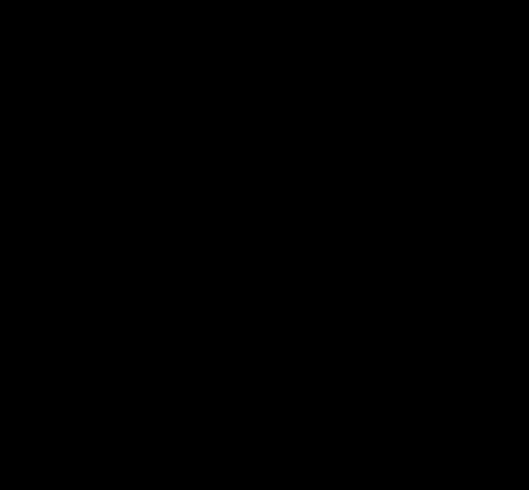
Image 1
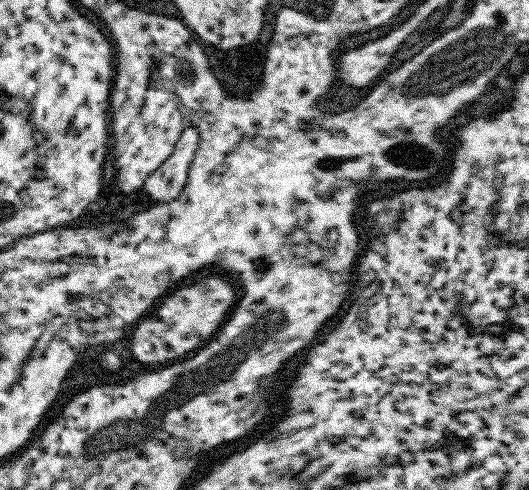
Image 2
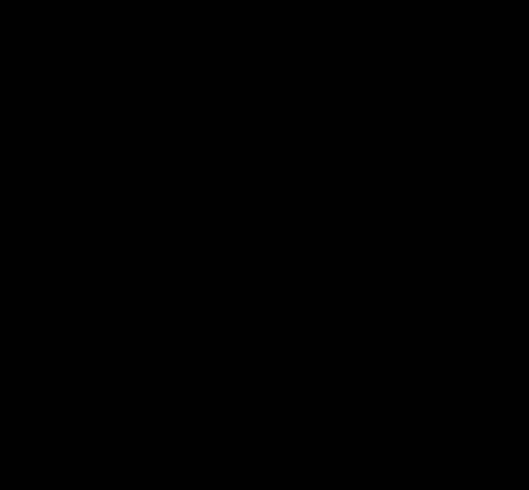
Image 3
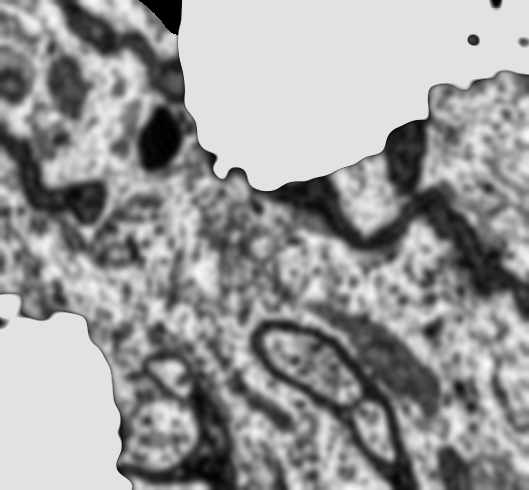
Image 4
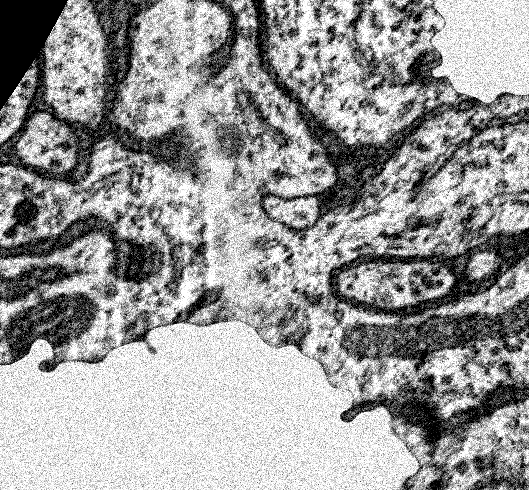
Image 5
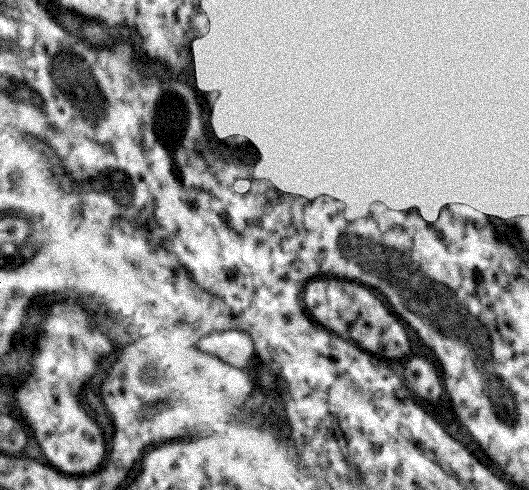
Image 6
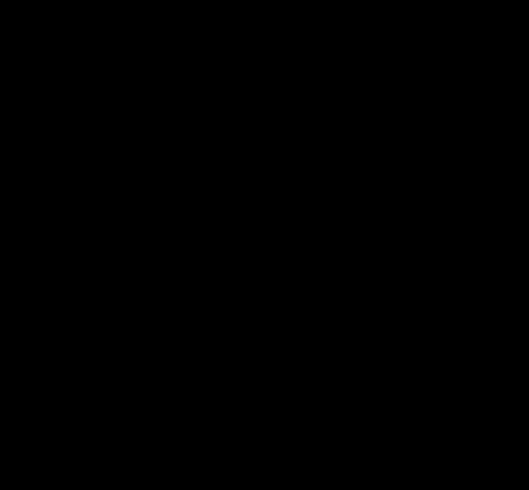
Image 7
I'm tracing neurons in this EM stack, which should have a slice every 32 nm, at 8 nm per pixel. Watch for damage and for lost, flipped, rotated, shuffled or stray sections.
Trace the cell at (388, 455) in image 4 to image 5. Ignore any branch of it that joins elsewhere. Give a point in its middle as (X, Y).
(480, 266)

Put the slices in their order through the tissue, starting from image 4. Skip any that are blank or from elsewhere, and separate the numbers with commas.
4, 6, 5, 2

